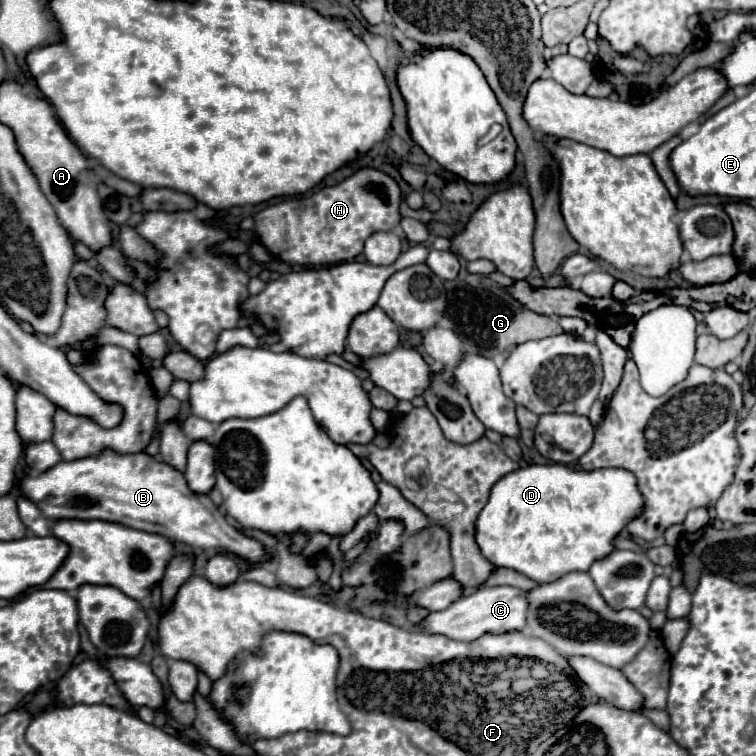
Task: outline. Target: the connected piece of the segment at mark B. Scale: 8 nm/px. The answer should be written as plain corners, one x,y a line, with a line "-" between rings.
111,448
97,456
87,456
71,462
59,462
39,476
27,476
21,482
21,492
37,506
43,502
45,516
57,520
103,520
117,522
135,530
161,534
193,548
223,548
251,564
267,562
263,544
245,536
219,512
207,494
189,490
183,472
167,462
157,462
147,452
119,454

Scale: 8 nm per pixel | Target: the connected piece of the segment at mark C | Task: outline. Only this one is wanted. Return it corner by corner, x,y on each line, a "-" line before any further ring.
495,586
495,588
481,588
471,596
463,596
445,610
429,612
427,618
423,618
415,628
429,634
445,634
453,640
471,642
481,634
485,634
487,630
493,634
523,630
525,616
527,616
527,592
513,586

